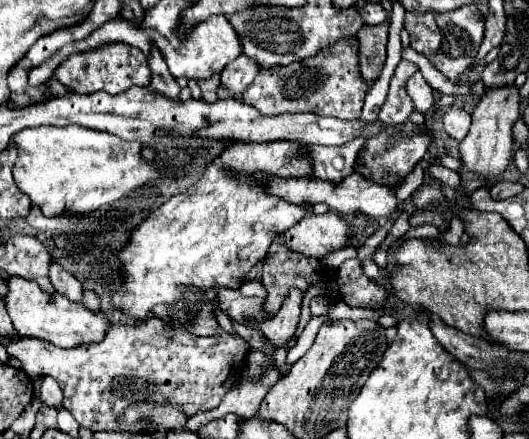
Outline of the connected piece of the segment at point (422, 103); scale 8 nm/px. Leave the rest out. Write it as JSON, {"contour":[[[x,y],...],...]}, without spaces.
{"contour":[[[418,70],[414,76],[408,78],[406,82],[406,92],[412,98],[412,102],[416,104],[418,112],[428,112],[428,108],[434,104],[432,98],[432,88],[428,86],[428,82],[422,78],[422,72]]]}

